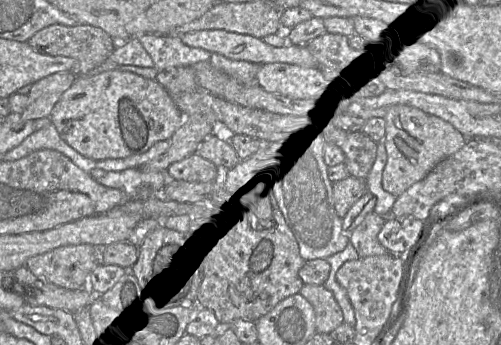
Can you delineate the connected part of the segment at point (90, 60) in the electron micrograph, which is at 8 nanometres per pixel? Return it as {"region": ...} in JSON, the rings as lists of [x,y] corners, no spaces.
{"region":[[[81,23],[75,26],[49,25],[36,32],[27,43],[41,54],[73,58],[76,61],[73,68],[73,73],[76,76],[89,74],[105,62],[117,46],[117,42],[99,27]]]}

